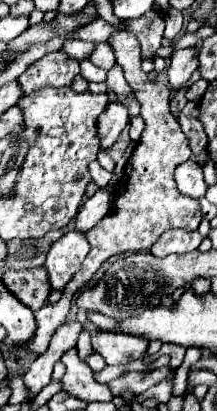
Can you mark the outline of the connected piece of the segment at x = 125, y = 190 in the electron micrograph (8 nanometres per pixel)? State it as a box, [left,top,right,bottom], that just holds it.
[19,30,201,354]

